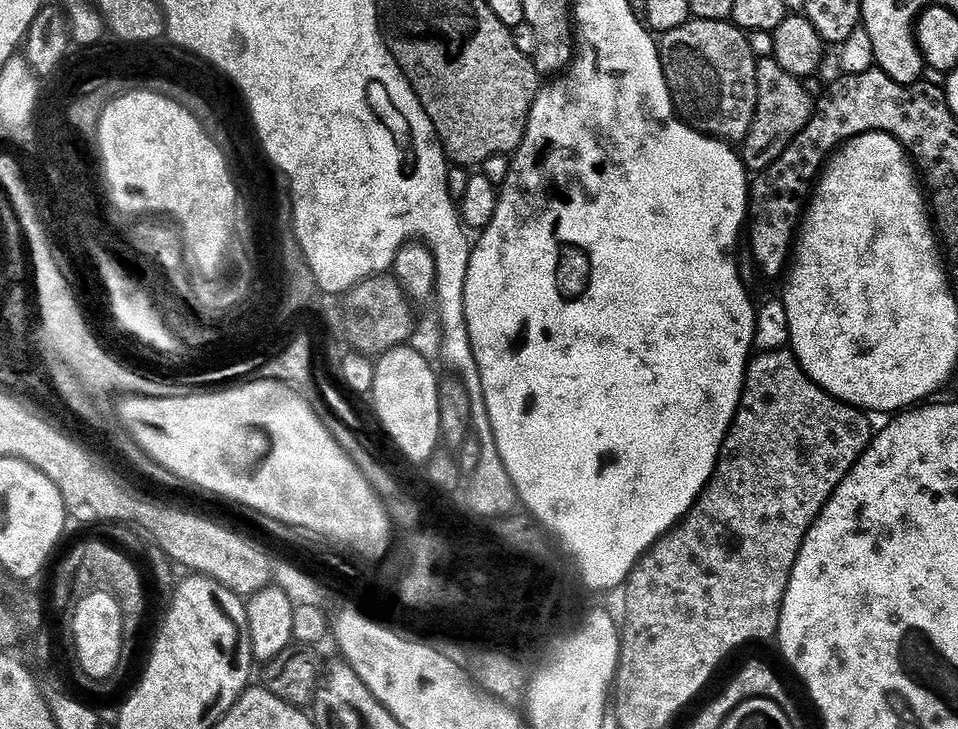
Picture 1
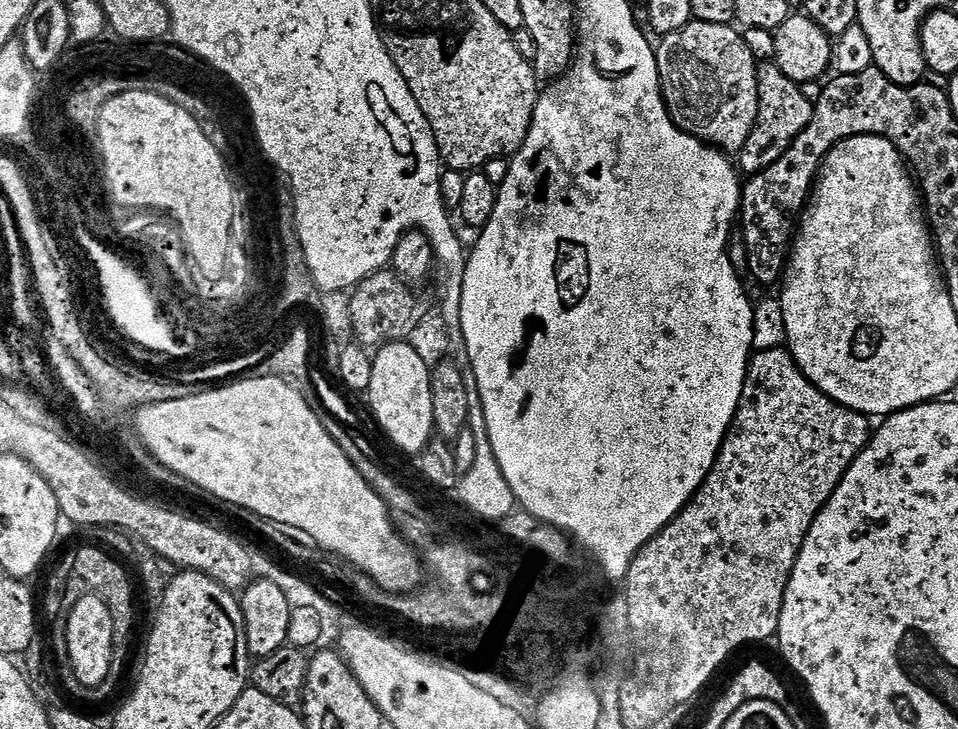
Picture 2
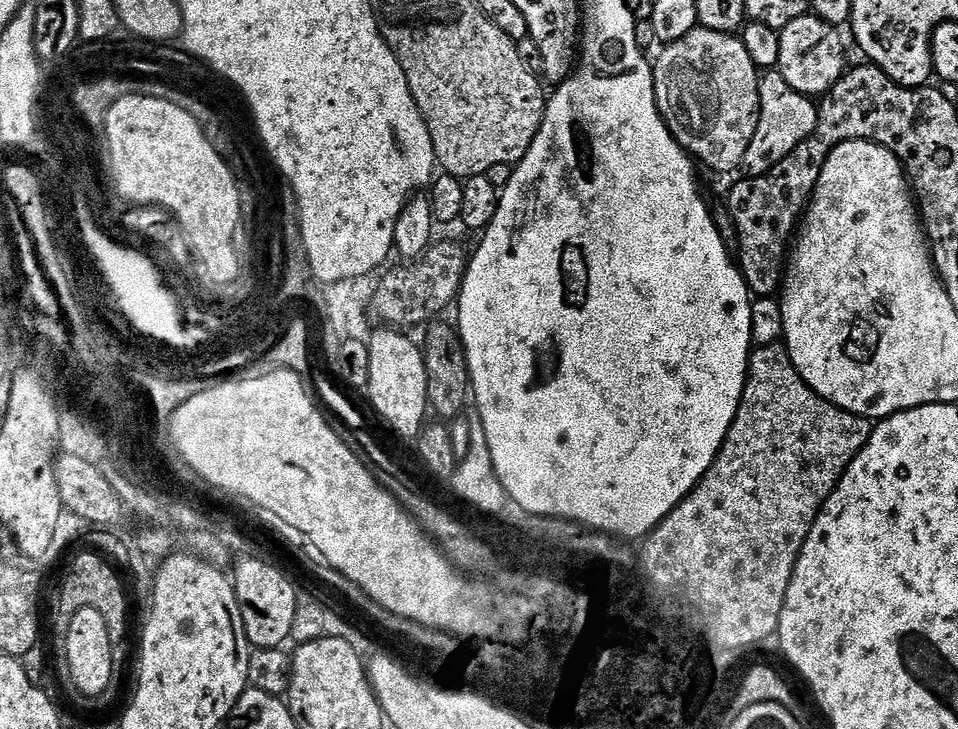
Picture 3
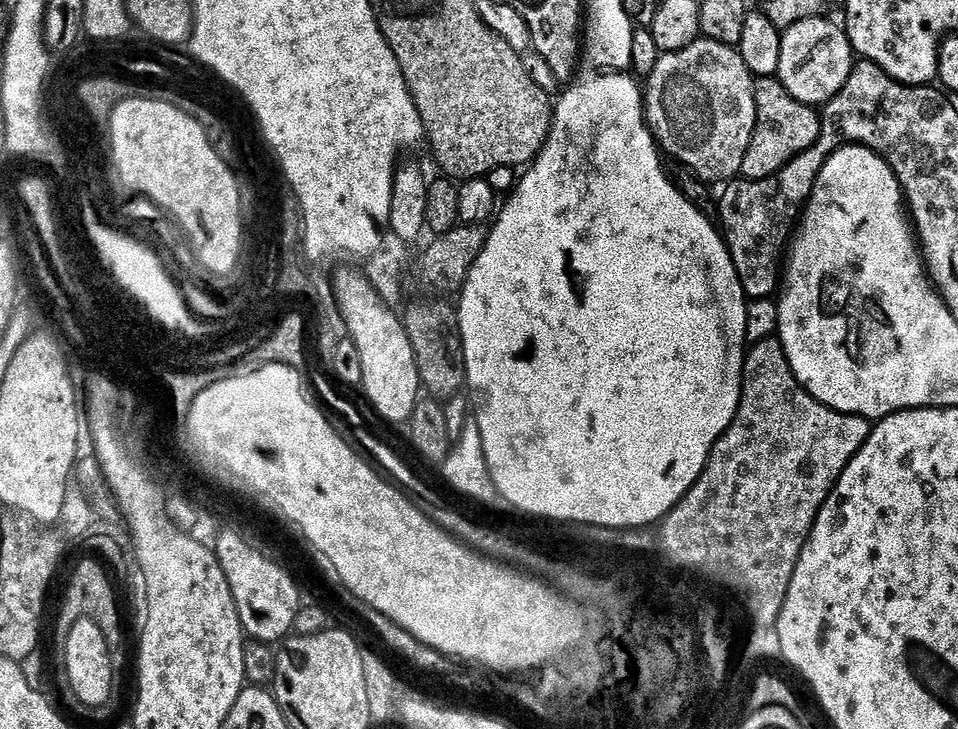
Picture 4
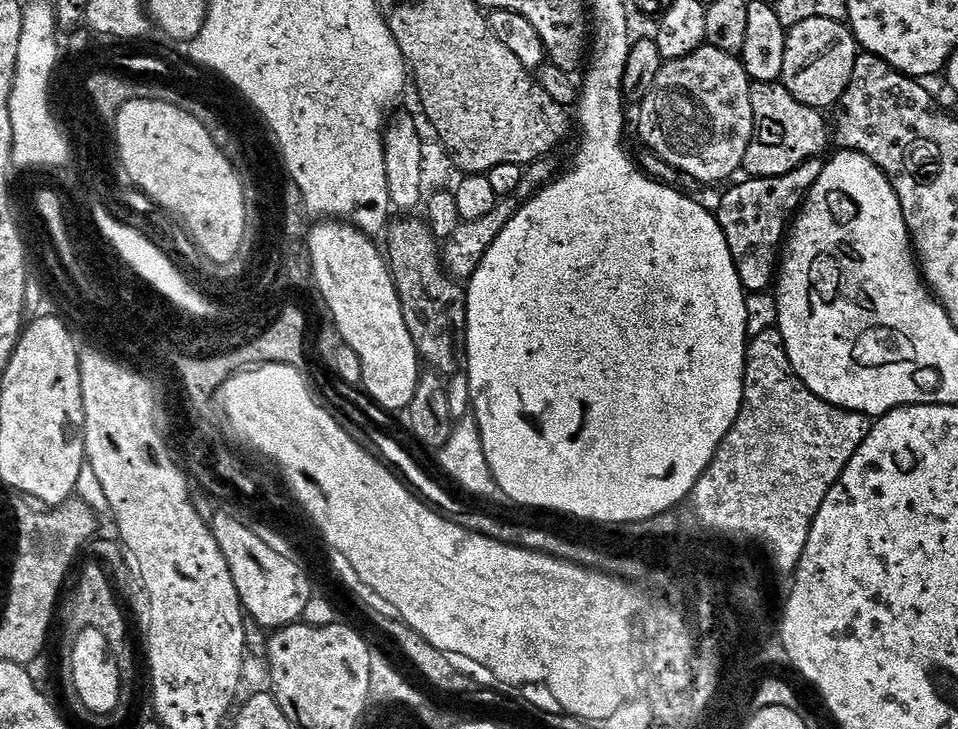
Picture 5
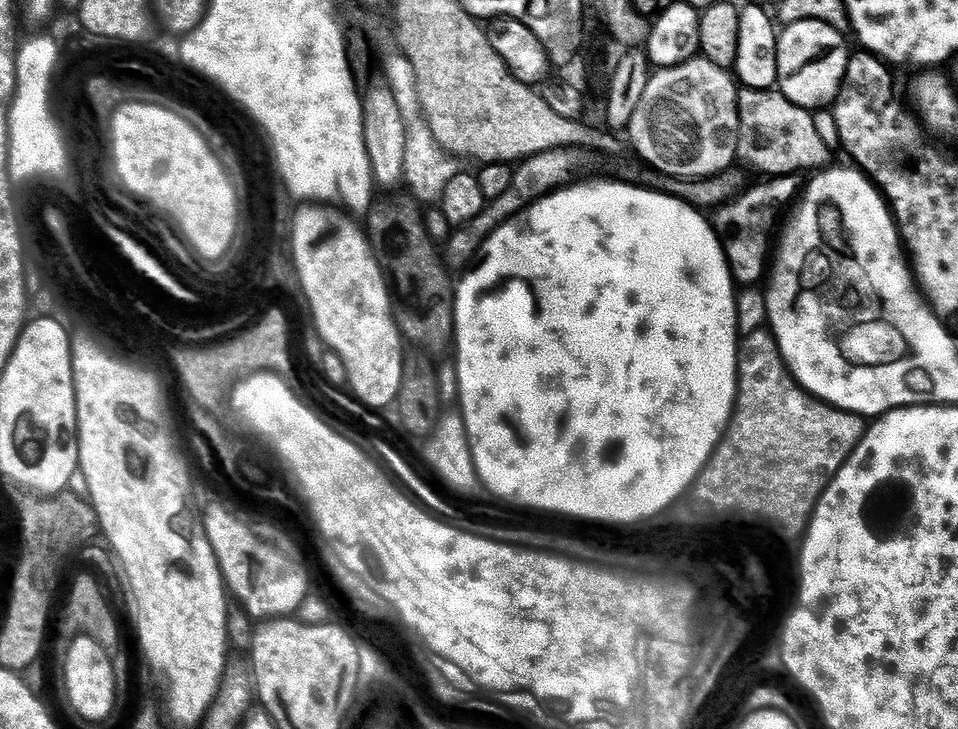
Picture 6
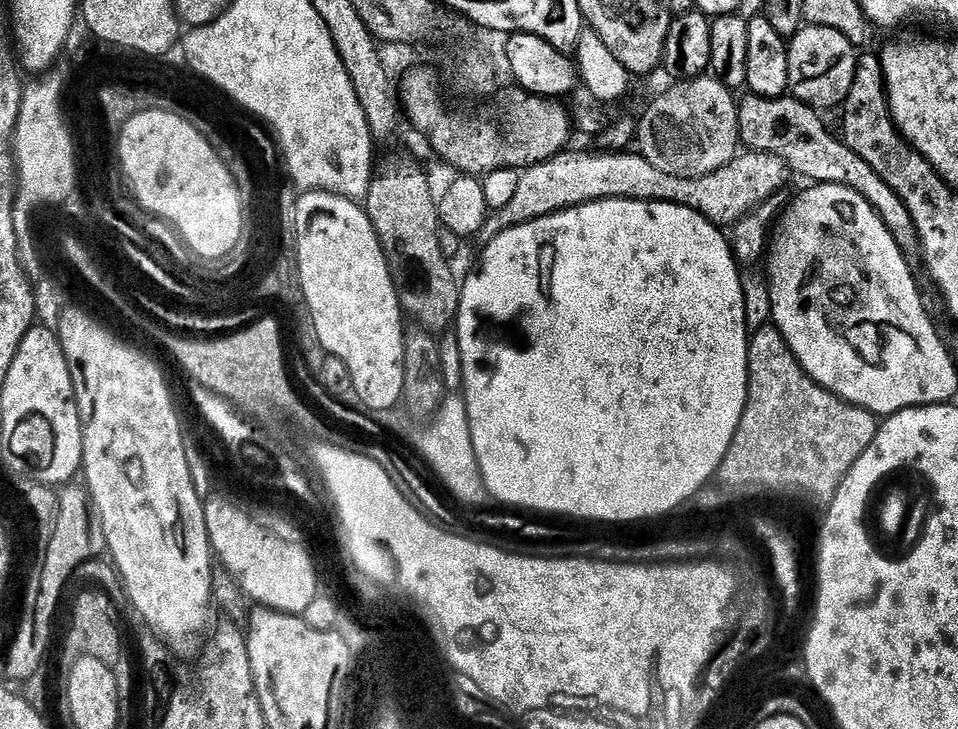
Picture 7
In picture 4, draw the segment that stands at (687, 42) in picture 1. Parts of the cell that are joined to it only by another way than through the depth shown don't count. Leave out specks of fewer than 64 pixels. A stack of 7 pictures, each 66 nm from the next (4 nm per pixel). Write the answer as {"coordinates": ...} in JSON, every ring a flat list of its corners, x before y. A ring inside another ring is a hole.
{"coordinates":[[697,38,692,44,680,49,677,52,666,52,657,58,657,64,653,72,646,78,644,93,644,119,648,121,648,128,652,132,652,137,660,145,661,153,665,157,673,156,680,164,685,164,687,171,698,179,707,182,712,186,720,186,729,180,735,180,740,176,742,170,742,158,746,158,746,150,750,150,752,135,756,129,756,97,744,83,750,80,748,67,745,66,739,51,731,44,714,42],[684,88,684,104,686,110,702,108,702,120,690,118,688,120,670,120,668,116,662,120,650,119,650,104,656,110,668,110,668,104,678,104,676,100,680,96,680,90]]}

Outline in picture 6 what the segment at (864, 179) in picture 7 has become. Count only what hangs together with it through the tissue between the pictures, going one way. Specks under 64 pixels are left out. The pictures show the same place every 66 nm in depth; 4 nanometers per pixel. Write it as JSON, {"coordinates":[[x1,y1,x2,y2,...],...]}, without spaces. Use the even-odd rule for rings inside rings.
{"coordinates":[[741,87,740,94,740,151,741,161,764,172,765,177,792,176,796,172,815,173,829,167,832,152,816,125,811,111,794,106,779,90,754,90]]}

